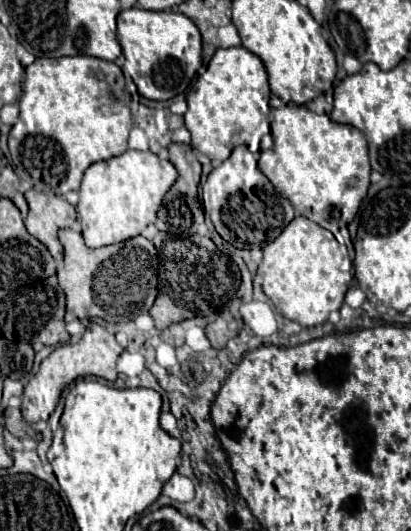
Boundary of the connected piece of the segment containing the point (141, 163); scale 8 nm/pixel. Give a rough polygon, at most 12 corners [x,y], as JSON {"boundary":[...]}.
{"boundary":[[127,149],[93,163],[77,215],[91,249],[141,235],[177,181]]}

